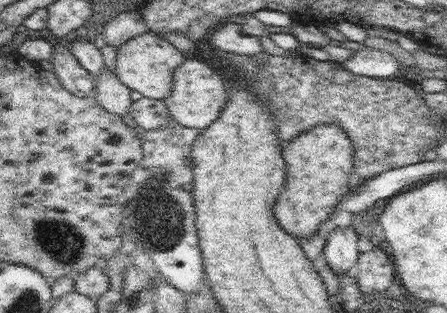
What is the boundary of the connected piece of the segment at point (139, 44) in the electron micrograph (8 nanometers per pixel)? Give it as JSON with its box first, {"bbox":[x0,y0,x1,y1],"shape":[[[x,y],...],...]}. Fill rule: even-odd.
{"bbox":[115,32,186,100],"shape":[[[150,32],[133,36],[118,46],[117,53],[115,70],[118,78],[132,91],[156,100],[166,99],[172,94],[174,69],[186,59],[170,41]]]}

